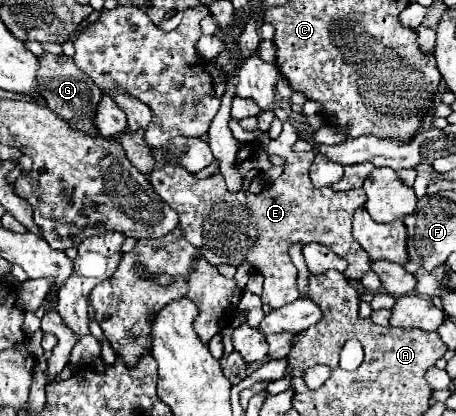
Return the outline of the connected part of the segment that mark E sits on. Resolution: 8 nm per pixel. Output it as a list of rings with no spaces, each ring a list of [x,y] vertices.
[[[285,122],[281,136],[271,140],[267,146],[267,152],[275,152],[285,158],[285,170],[275,182],[263,186],[259,194],[243,190],[229,192],[221,172],[207,178],[197,178],[195,174],[185,172],[185,168],[179,168],[179,164],[165,162],[163,168],[149,174],[153,190],[179,214],[179,228],[187,242],[199,248],[199,252],[203,252],[203,256],[215,266],[239,266],[247,262],[263,274],[269,288],[263,288],[261,300],[271,308],[281,308],[300,297],[295,288],[298,272],[289,256],[289,248],[293,244],[317,242],[331,248],[347,260],[349,266],[343,274],[349,282],[359,282],[371,270],[367,252],[351,236],[353,214],[357,208],[365,206],[365,192],[361,188],[347,192],[313,188],[309,182],[309,166],[315,152],[293,152],[291,144],[297,140],[297,130],[291,122]]]

